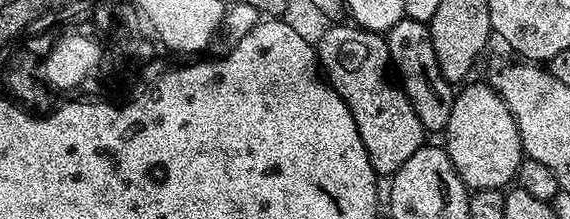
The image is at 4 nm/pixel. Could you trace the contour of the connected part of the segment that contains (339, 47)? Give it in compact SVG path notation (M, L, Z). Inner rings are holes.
M344 23L327 29L322 34L321 41L316 41L319 67L329 85L339 94L339 98L343 98L343 102L347 102L347 106L351 110L351 118L355 118L355 126L359 130L359 136L363 138L363 146L367 150L374 172L378 177L389 178L400 170L403 162L407 162L407 158L411 158L411 154L415 154L415 150L422 148L426 143L427 133L419 122L407 94L400 88L391 71L388 39L380 32L369 32L352 23Z

